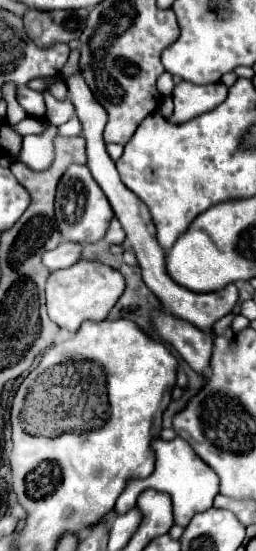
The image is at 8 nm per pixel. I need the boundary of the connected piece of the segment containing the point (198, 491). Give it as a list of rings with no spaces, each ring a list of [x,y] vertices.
[[[180,437],[172,439],[172,441],[164,441],[164,439],[156,439],[152,443],[152,449],[158,457],[156,461],[156,469],[150,477],[146,479],[130,479],[124,493],[118,497],[114,511],[118,515],[130,511],[136,501],[138,495],[146,489],[154,489],[154,491],[162,491],[168,493],[172,497],[172,507],[174,507],[174,523],[180,527],[186,527],[194,513],[204,513],[206,509],[210,509],[214,505],[214,497],[220,493],[218,491],[218,475],[194,453],[194,449],[190,449],[190,445],[186,445],[186,441],[182,441]]]

